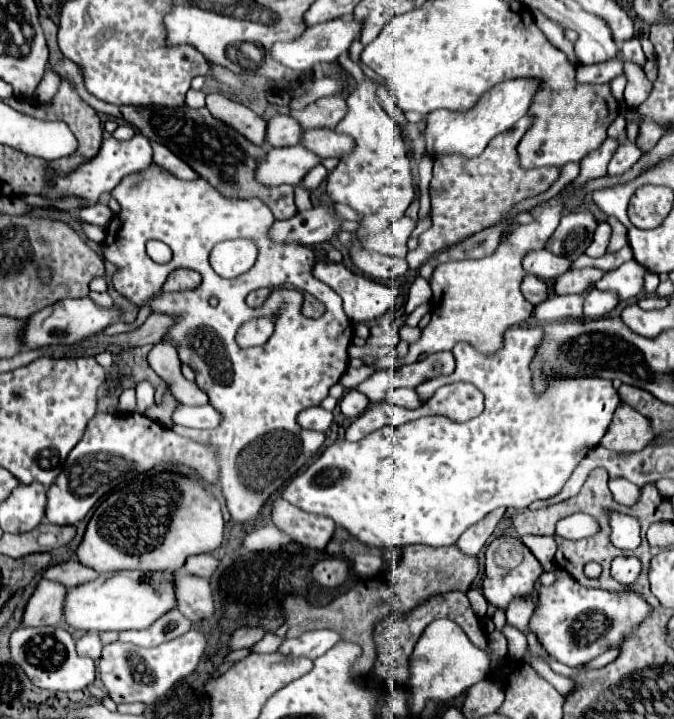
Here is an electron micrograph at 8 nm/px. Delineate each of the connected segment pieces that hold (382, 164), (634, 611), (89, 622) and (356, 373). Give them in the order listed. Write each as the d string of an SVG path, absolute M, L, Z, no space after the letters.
M371 80L357 82L355 90L347 98L349 112L335 126L337 132L349 134L355 140L355 150L339 160L339 166L329 174L327 192L333 202L349 204L363 214L361 222L393 222L403 218L407 206L413 200L413 186L409 174L409 162L401 140L397 122L387 114L385 106L377 98L377 84Z
M555 568L555 572L559 574L557 582L539 590L537 610L529 626L549 656L561 664L581 666L611 648L621 648L625 636L651 616L651 604L631 588L625 592L585 588L565 570Z
M121 570L111 574L107 580L99 576L93 582L81 584L67 590L65 598L65 620L75 630L103 632L103 630L145 630L153 620L165 616L177 608L173 574L171 572L143 572L143 570Z
M361 366L361 368L347 368L347 372L341 376L341 384L345 386L345 388L349 388L349 390L353 390L353 388L357 388L357 384L361 384L363 380L367 380L373 372L377 372L377 368L375 366Z

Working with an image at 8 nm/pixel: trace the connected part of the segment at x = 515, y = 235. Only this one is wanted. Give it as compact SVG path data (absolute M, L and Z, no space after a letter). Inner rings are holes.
M607 138L601 144L601 148L589 152L589 156L585 156L585 160L581 160L579 176L571 184L567 184L555 198L549 198L549 200L533 206L529 210L533 216L533 222L515 226L513 230L509 230L509 234L505 234L505 238L501 240L501 244L497 246L497 250L491 256L479 258L479 260L459 260L459 262L439 264L435 268L433 276L429 278L429 284L433 290L431 322L423 328L421 338L417 342L409 344L407 356L401 358L395 366L413 364L429 354L451 350L457 342L469 340L471 328L469 328L469 322L463 312L481 312L481 354L491 354L491 352L497 352L499 348L503 348L505 332L511 326L529 320L533 314L533 306L521 294L521 280L527 276L525 268L521 266L525 252L545 248L549 236L552 236L553 230L559 226L559 220L565 212L565 198L577 196L577 192L581 192L581 188L589 180L605 176L609 158L617 150L617 146L619 146L619 140ZM449 332L453 332L453 336L449 336Z

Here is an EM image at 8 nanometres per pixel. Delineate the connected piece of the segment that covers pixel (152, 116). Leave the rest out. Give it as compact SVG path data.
M41 18L41 26L47 38L47 46L49 46L49 66L59 74L59 76L67 76L69 80L75 82L79 96L97 112L109 114L113 118L123 118L127 124L139 128L139 132L143 136L147 136L151 142L159 142L163 146L167 146L173 154L177 154L181 160L185 160L201 178L205 178L213 188L217 188L221 194L225 196L233 196L233 198L261 198L271 212L275 214L277 220L287 220L291 216L297 214L297 206L293 202L293 186L277 186L277 188L265 188L265 184L257 184L255 178L255 170L257 164L261 164L261 160L267 156L267 150L261 146L255 146L253 142L249 142L243 134L239 134L237 130L233 130L231 126L227 126L225 122L217 120L207 108L189 108L187 104L175 108L161 108L161 106L115 106L115 104L107 104L97 100L95 96L91 96L85 86L83 86L83 78L77 70L77 64L73 64L71 60L67 60L59 46L57 46L57 26L51 18Z

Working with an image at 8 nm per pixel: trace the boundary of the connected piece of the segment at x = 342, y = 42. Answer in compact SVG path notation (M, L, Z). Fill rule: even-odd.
M335 18L335 20L329 20L329 22L323 22L323 24L317 24L317 26L311 26L303 32L301 38L293 40L293 42L281 42L281 44L275 44L273 46L273 56L275 60L279 60L281 64L297 70L297 72L307 72L311 70L315 64L331 64L331 62L337 62L337 58L349 50L351 42L355 38L361 36L361 22L355 20L355 18Z

